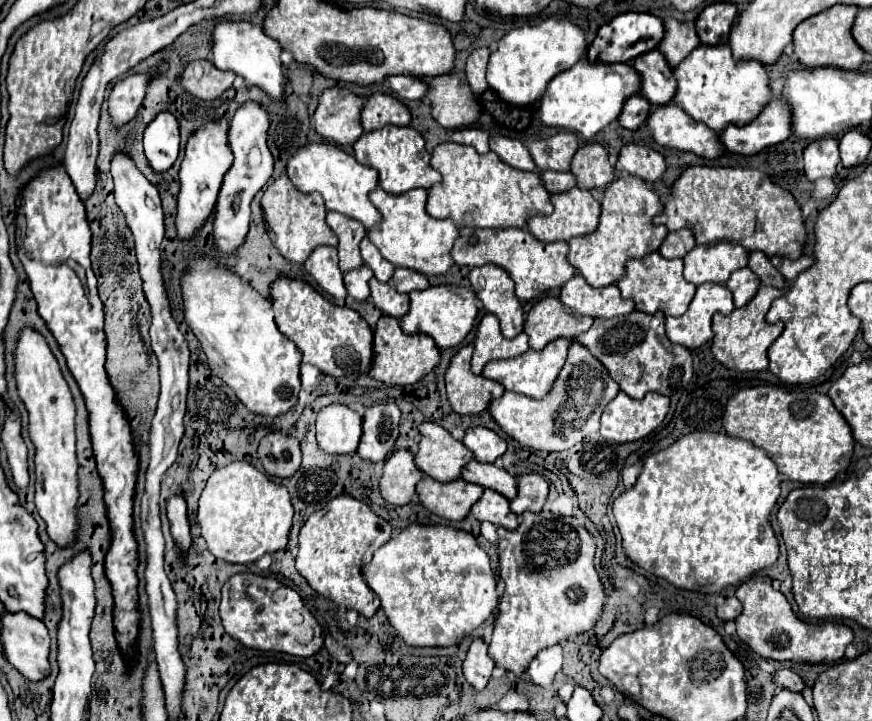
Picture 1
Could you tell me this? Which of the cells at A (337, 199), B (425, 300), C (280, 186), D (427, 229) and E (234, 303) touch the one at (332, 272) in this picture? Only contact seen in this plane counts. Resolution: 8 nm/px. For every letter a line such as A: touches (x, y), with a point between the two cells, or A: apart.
A: apart
B: apart
C: touches (318, 248)
D: apart
E: apart

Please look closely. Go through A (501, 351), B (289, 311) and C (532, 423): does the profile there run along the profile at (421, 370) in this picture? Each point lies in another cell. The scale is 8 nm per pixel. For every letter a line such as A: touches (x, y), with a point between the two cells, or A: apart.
A: apart
B: touches (374, 352)
C: apart

